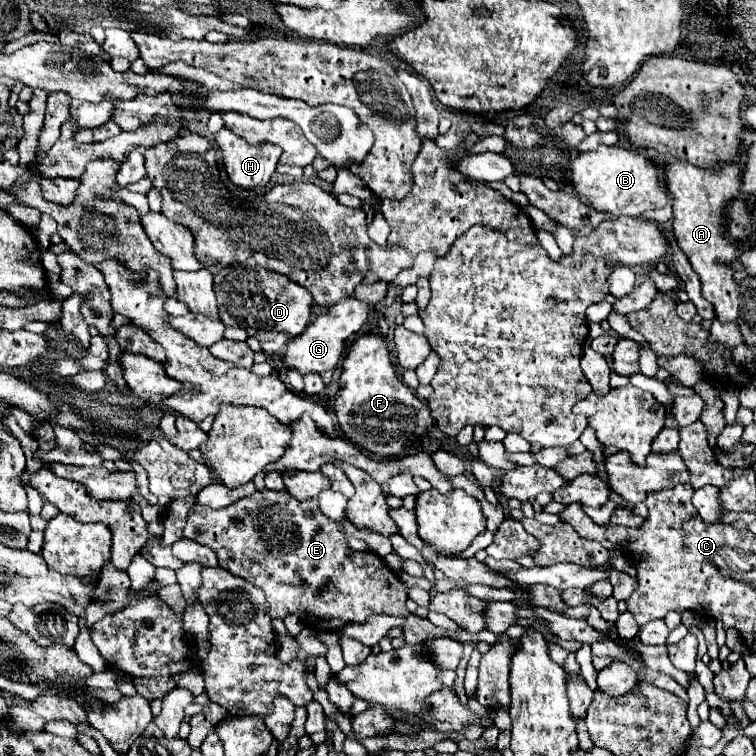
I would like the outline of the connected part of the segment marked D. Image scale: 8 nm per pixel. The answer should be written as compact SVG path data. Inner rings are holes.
M227 266L215 274L215 294L219 318L225 326L245 328L249 336L257 338L265 354L283 354L287 342L299 336L309 326L311 294L291 278L269 272L261 266Z

